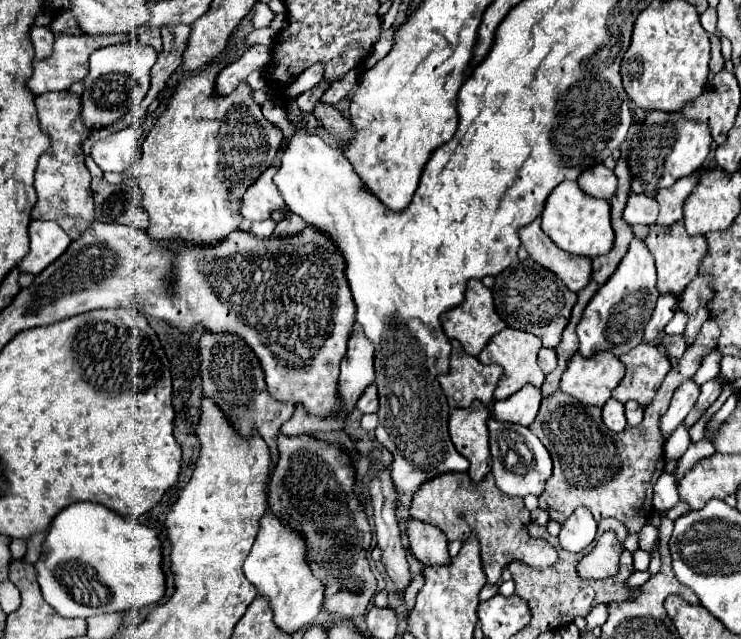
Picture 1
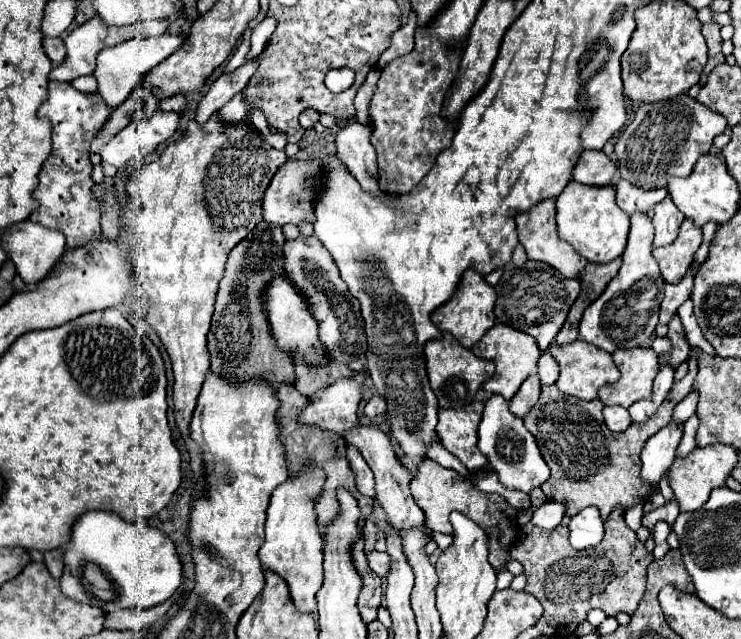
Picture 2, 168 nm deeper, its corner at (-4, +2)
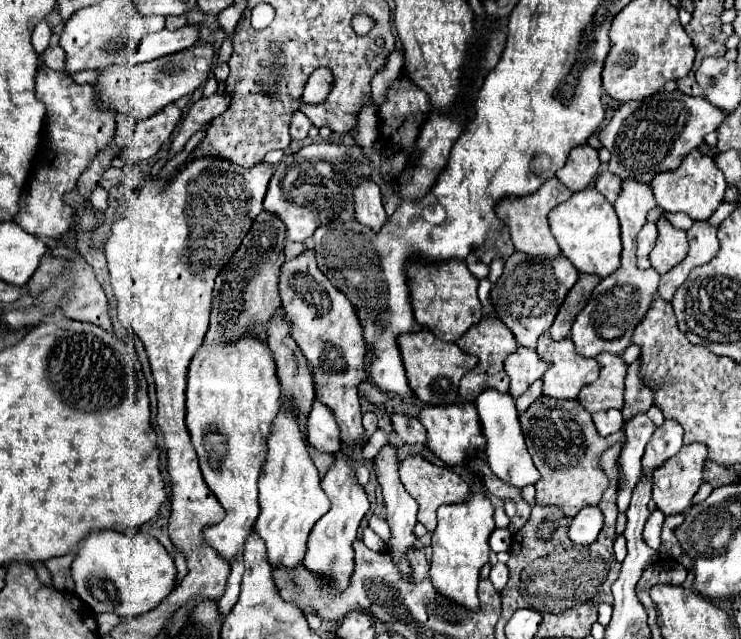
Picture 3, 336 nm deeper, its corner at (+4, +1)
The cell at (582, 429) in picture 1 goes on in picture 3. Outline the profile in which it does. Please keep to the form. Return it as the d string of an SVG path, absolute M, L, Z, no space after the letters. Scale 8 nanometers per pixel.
M545 395L519 415L519 423L533 463L541 473L541 479L535 483L537 505L557 505L567 517L575 517L585 505L597 505L609 485L607 475L599 467L599 457L615 441L625 441L625 433L601 437L593 427L591 413L579 401L561 401Z

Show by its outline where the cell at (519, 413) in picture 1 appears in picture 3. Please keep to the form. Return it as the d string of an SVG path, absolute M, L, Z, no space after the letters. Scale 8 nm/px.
M517 347L505 359L505 373L511 379L511 395L517 399L533 381L541 379L549 369L549 361L543 361L533 349Z

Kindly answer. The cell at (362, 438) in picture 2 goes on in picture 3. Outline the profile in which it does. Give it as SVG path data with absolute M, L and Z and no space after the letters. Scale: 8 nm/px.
M313 251L283 263L279 293L285 309L285 319L291 321L293 339L309 359L311 375L315 381L315 399L327 405L339 425L341 443L347 447L363 447L363 425L357 385L367 379L365 371L365 339L363 327L351 301L327 281L315 263Z

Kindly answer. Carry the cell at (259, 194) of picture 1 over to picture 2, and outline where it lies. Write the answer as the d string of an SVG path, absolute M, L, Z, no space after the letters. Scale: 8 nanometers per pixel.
M287 160L271 178L271 184L267 192L263 194L263 220L267 224L299 224L301 220L313 222L311 214L311 202L315 196L317 182L321 180L321 170L319 170L319 160Z

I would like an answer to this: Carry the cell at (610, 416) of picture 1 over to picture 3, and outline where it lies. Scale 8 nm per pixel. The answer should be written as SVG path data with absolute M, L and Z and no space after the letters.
M617 409L599 411L599 413L593 415L593 423L595 423L597 433L601 433L603 437L605 437L605 435L611 435L611 433L615 433L615 431L619 431L619 429L623 427L621 411L617 411Z

